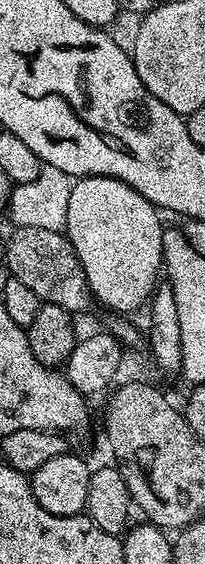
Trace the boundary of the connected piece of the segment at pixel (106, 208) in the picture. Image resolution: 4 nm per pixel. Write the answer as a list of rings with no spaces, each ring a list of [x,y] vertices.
[[[83,176],[74,181],[72,198],[68,198],[65,236],[75,247],[91,297],[111,313],[133,314],[154,295],[164,268],[164,221],[158,216],[159,209],[122,180]]]

